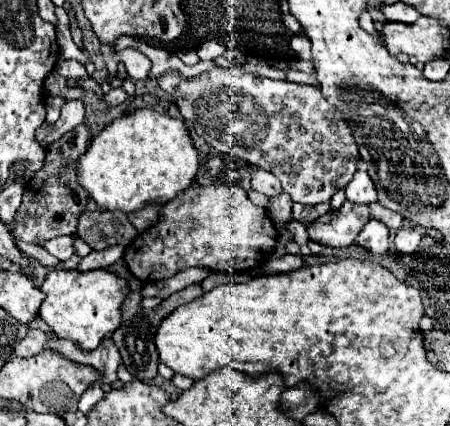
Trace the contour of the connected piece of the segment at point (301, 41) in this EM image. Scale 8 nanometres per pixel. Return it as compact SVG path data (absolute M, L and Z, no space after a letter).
M304 33L294 35L292 41L290 41L290 47L300 55L300 59L312 61L312 55L310 55L310 41L308 41L308 37L306 37Z

